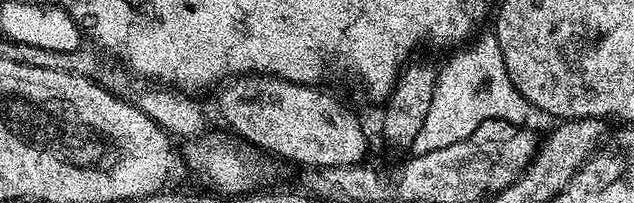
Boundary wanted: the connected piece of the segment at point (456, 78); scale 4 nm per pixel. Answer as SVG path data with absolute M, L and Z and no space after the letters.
M495 35L479 37L477 36L467 47L453 52L456 54L444 66L439 66L434 103L430 103L430 111L426 119L422 119L418 135L410 138L413 154L426 155L430 151L450 147L450 143L466 139L485 120L527 122L524 120L527 119L528 113L530 114L529 103L518 92L506 71L498 39Z

